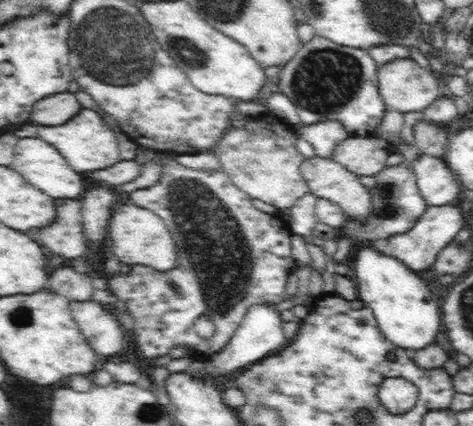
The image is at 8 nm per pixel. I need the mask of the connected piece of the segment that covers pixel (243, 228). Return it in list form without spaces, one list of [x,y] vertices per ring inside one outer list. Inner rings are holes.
[[[169,158],[162,166],[159,180],[152,186],[134,190],[129,194],[120,192],[121,200],[138,204],[156,213],[164,222],[170,235],[174,236],[177,248],[178,272],[174,276],[162,274],[154,268],[134,265],[132,270],[121,276],[108,279],[108,291],[126,304],[130,318],[134,320],[136,344],[148,358],[166,354],[176,344],[196,346],[204,354],[222,351],[233,336],[246,312],[257,303],[278,304],[287,298],[286,280],[288,274],[298,268],[296,253],[291,248],[291,229],[277,214],[261,212],[251,204],[251,198],[243,193],[221,169],[196,170],[182,166]],[[208,314],[215,324],[212,336],[202,338],[194,330],[194,318]]]

